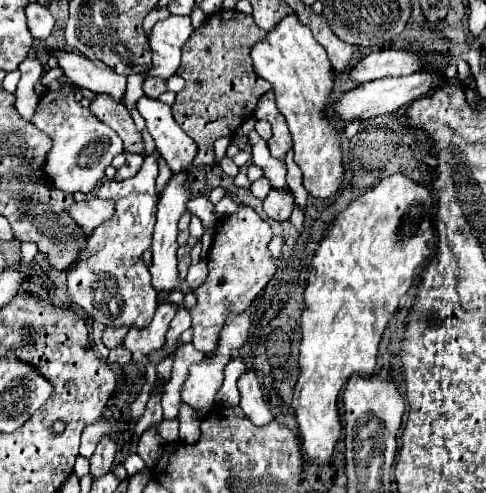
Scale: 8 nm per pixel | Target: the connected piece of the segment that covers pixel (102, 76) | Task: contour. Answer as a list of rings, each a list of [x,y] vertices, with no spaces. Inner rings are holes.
[[[48,48],[48,52],[58,60],[64,76],[68,76],[74,84],[96,94],[110,94],[114,100],[120,100],[120,96],[126,92],[126,78],[110,70],[110,66],[104,62],[94,62],[82,54],[62,48]]]

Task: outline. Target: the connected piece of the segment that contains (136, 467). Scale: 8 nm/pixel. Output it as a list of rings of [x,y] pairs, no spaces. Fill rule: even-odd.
[[[138,454],[129,455],[124,461],[124,467],[127,471],[129,477],[134,476],[136,472],[140,472],[140,470],[146,467],[145,462],[138,456]]]

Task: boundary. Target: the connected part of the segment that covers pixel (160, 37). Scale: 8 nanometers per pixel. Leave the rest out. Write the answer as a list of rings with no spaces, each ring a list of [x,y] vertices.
[[[168,16],[166,20],[158,22],[152,30],[152,36],[150,36],[150,48],[152,48],[152,68],[148,74],[152,76],[158,76],[158,78],[170,78],[178,66],[180,66],[180,48],[184,46],[184,42],[190,38],[192,34],[192,20],[190,16]]]

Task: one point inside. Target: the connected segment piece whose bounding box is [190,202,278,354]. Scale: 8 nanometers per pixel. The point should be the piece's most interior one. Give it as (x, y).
(240, 265)

